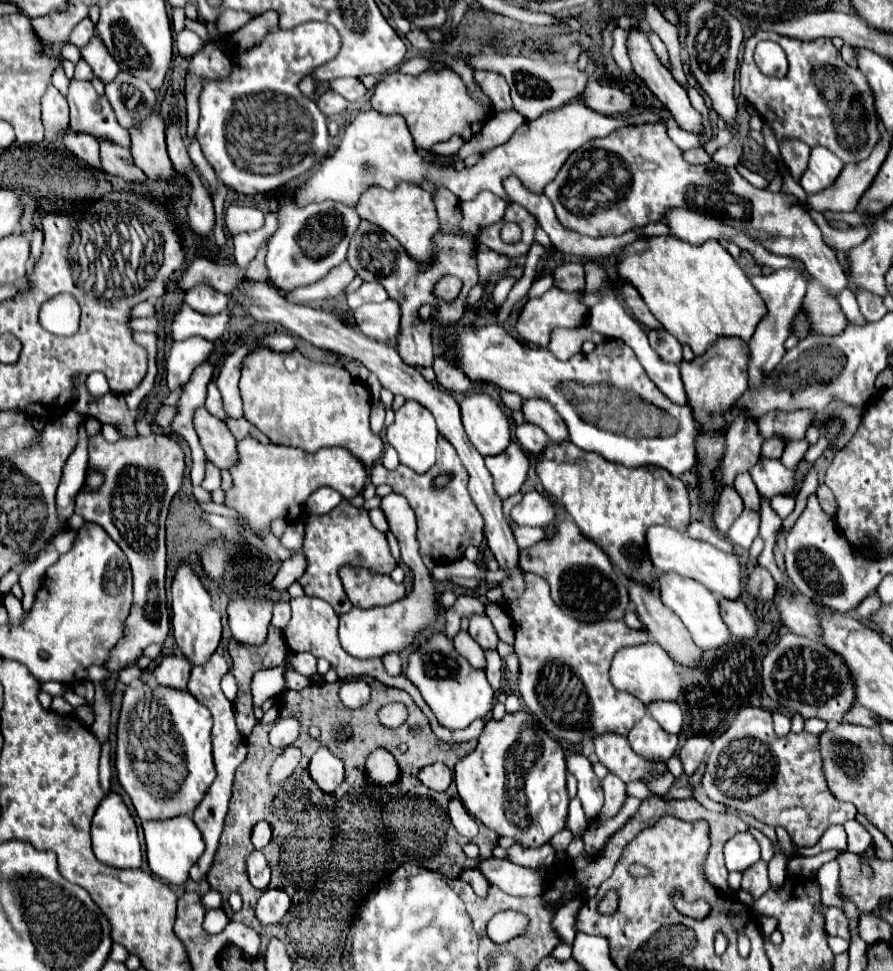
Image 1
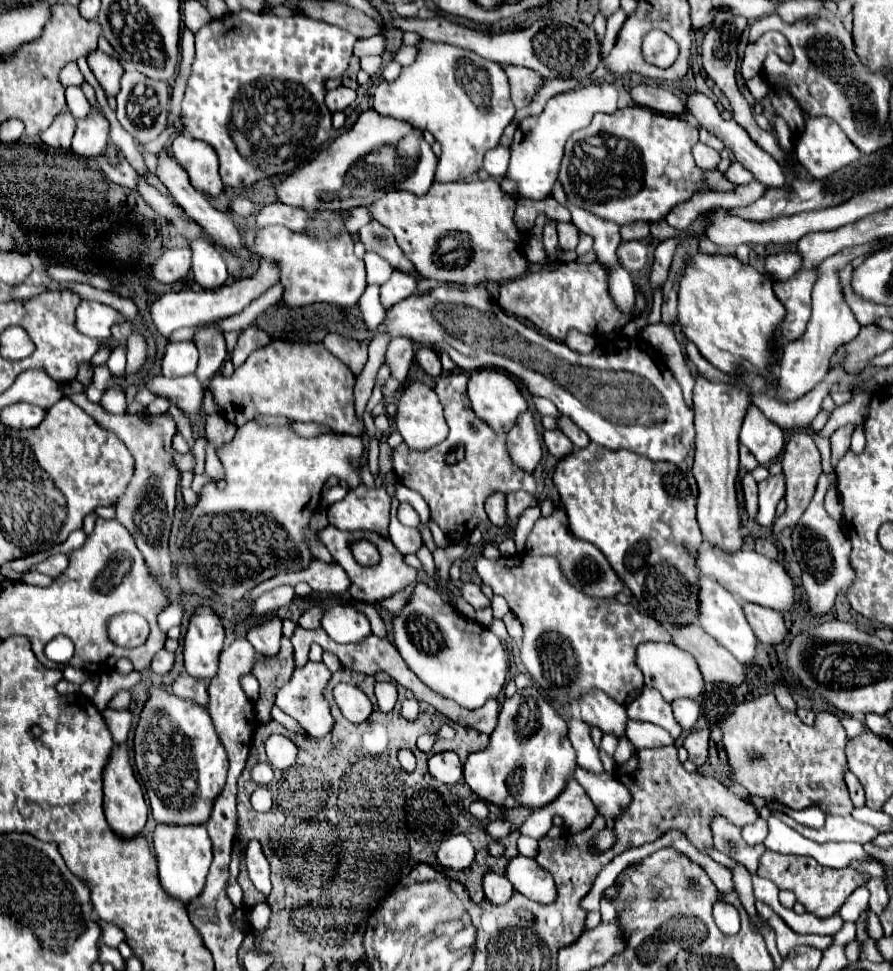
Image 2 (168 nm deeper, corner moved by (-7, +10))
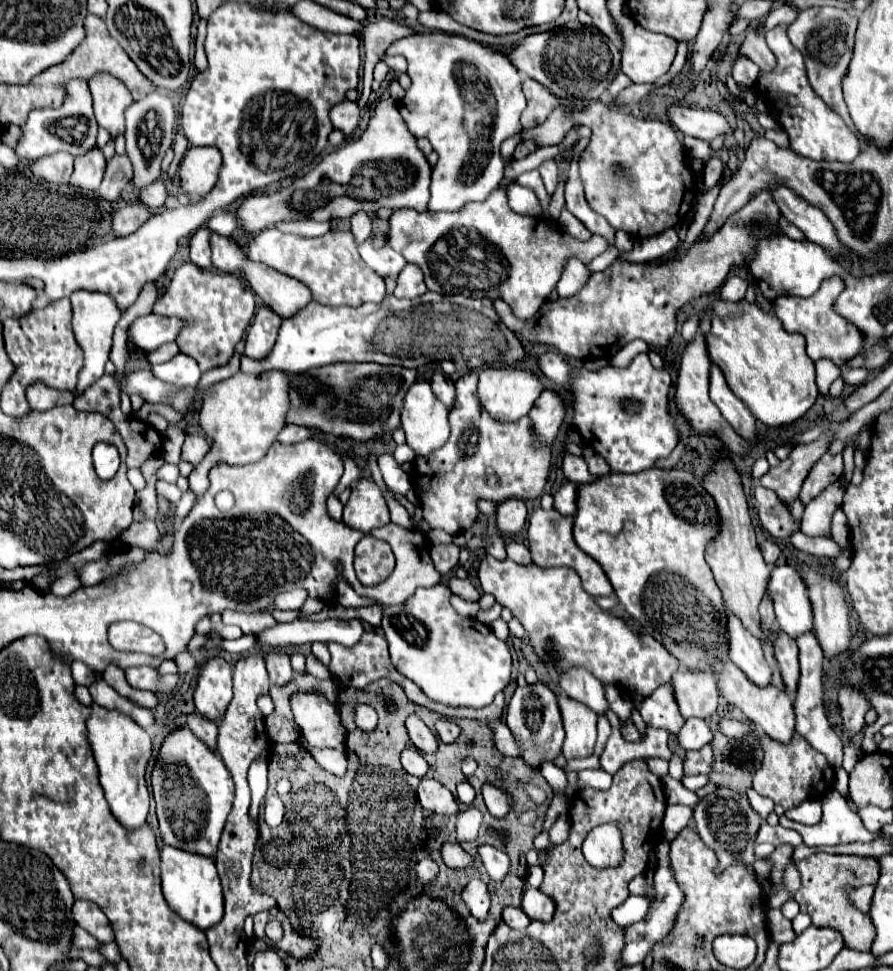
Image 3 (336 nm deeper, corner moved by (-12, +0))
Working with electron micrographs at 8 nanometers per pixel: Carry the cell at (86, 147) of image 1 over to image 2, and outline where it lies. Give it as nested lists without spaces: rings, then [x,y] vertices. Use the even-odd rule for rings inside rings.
[[[99,156],[97,164],[99,164],[99,168],[103,170],[103,174],[111,182],[115,182],[119,186],[125,186],[125,188],[135,188],[135,184],[137,184],[137,172],[129,166],[129,162],[125,158],[121,158],[117,166],[111,166],[103,156]]]

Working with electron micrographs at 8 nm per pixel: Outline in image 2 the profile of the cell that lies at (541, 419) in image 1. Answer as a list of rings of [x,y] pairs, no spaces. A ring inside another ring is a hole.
[[[559,418],[559,426],[561,426],[561,430],[563,430],[563,434],[575,444],[575,448],[585,448],[591,440],[589,440],[589,436],[585,434],[585,432],[581,432],[569,418]]]

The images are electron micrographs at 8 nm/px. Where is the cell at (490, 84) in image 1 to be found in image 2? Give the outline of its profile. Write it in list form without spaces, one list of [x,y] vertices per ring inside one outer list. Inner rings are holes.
[[[505,66],[505,72],[509,76],[511,100],[513,100],[515,108],[527,106],[533,100],[537,88],[541,86],[541,76],[523,66]]]

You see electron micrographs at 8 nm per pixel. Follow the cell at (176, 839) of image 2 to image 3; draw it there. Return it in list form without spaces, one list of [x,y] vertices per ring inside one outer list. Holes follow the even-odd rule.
[[[164,846],[162,848],[162,894],[168,902],[168,906],[182,916],[186,922],[198,926],[200,930],[206,930],[208,926],[214,926],[222,918],[224,910],[224,898],[222,898],[222,886],[216,872],[214,858],[200,856],[196,852]]]

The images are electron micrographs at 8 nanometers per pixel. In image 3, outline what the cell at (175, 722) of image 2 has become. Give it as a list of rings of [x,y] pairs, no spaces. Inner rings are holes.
[[[180,726],[164,738],[150,780],[162,842],[214,856],[234,798],[234,782],[222,758],[196,738],[188,726]]]

